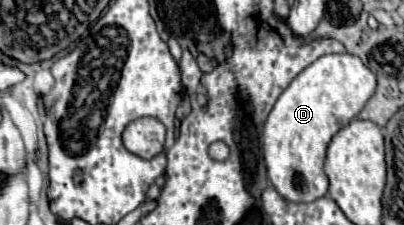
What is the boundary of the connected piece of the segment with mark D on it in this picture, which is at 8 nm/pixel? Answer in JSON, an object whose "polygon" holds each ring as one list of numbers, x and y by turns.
{"polygon":[[328,54,320,56,316,62,312,62,308,68,304,68,292,84,280,94,276,100,266,126,264,126,264,160,268,166,268,178,272,186,290,202,312,202,328,192,328,176,324,172,324,160,326,160,326,150,328,142,338,134,348,122,352,122,366,102,374,96,378,88,376,74,360,62,354,54]]}

